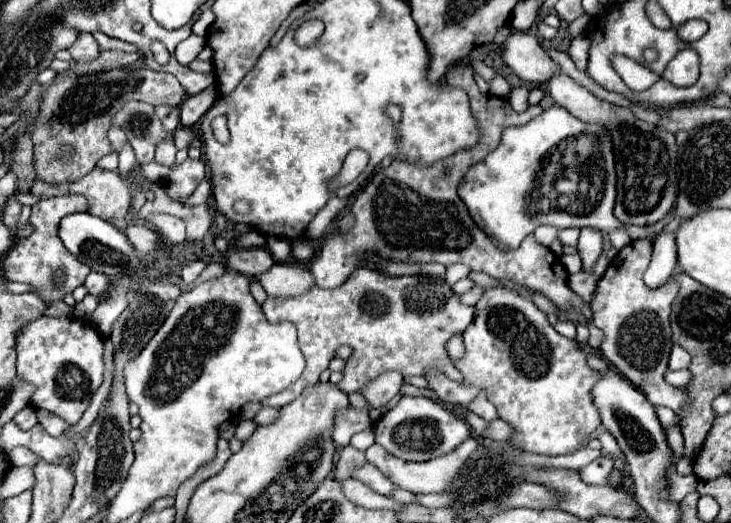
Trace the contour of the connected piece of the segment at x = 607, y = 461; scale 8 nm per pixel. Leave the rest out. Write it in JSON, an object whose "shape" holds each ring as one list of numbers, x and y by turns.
{"shape":[[600,455,598,459,594,459,592,463,588,463,586,467,580,469,580,477,588,485,606,485,612,469,614,469,614,461,610,457]]}

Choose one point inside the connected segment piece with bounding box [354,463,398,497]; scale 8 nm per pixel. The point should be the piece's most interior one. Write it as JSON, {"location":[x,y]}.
{"location":[369,475]}

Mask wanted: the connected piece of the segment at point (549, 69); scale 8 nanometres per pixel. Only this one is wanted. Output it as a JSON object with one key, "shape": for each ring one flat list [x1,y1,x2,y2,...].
{"shape":[[514,31,500,49,504,61,522,81,548,83,558,71,558,65,534,35]]}

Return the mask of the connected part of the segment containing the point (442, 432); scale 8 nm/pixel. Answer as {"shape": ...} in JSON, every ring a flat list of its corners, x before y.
{"shape":[[402,397,402,401,380,417,374,429,376,443,380,443,394,457,406,461,426,461,450,453,458,443,470,437,470,425,446,411,428,397]]}

